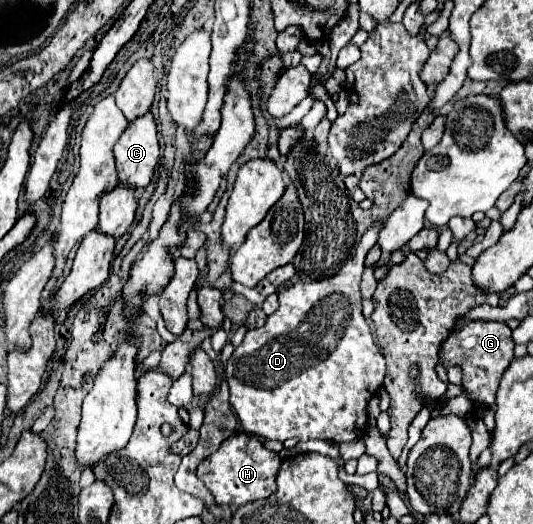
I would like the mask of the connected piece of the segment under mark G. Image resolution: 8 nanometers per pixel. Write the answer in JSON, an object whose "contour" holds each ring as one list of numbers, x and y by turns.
{"contour":[[470,322,468,326,456,328,454,334,440,348,440,360,444,362,444,366,458,364,462,368,464,372,462,384,476,406,494,404,498,382,504,370,510,366,512,358,514,358,512,330,504,322]]}

